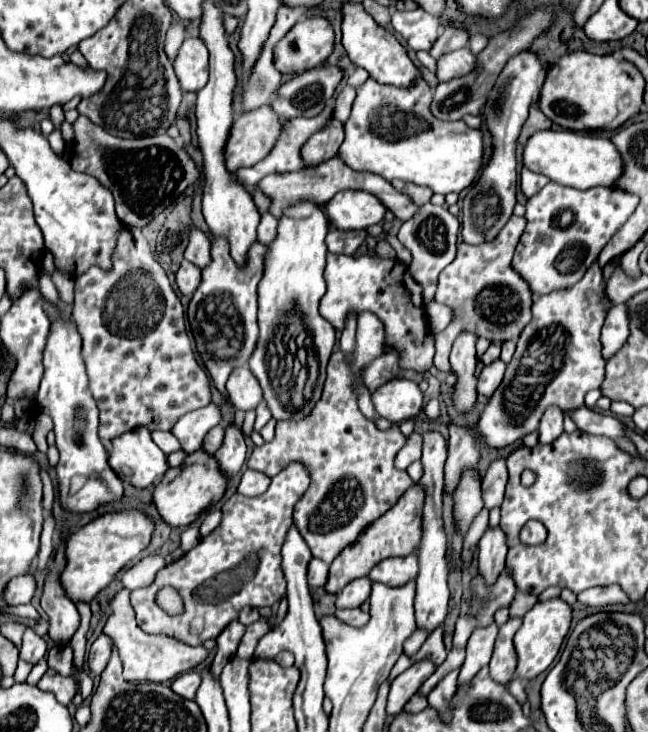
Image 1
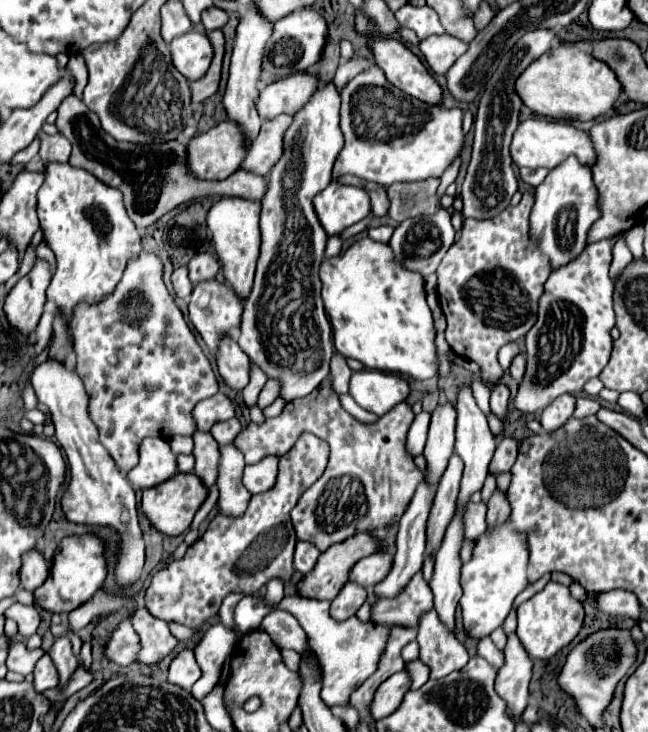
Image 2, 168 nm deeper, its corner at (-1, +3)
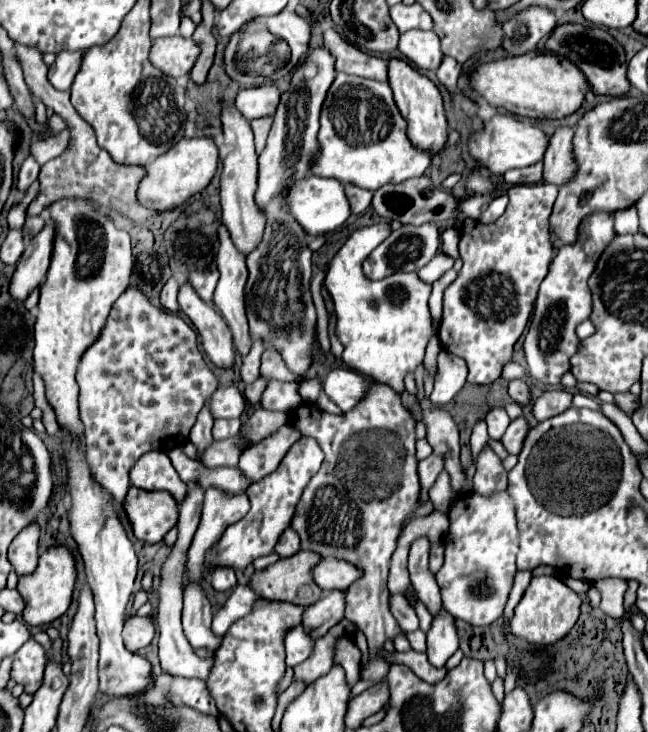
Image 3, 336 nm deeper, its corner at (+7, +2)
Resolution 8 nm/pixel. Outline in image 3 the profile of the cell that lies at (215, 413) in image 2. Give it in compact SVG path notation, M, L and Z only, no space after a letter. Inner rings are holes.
M219 386L211 396L211 414L213 418L239 418L245 410L245 396L237 386L223 388Z

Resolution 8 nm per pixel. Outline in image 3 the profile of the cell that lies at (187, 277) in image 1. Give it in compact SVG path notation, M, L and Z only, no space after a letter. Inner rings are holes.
M171 278L163 290L161 290L161 304L165 310L169 312L177 312L179 304L177 304L177 290L179 290L179 282L175 278Z

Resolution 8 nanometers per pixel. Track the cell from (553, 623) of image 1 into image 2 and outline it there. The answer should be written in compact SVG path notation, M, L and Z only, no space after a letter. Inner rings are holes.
M549 581L543 591L539 591L529 601L519 605L517 637L531 659L551 659L557 651L561 651L575 639L575 635L581 629L583 615L585 615L583 605L581 605L581 601L577 601L569 595L569 587Z

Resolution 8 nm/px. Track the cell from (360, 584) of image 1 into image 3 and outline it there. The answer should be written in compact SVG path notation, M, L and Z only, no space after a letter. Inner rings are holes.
M333 590L327 592L315 604L305 608L301 626L313 640L317 640L325 636L339 620L343 620L343 612L345 612L345 594L341 590Z

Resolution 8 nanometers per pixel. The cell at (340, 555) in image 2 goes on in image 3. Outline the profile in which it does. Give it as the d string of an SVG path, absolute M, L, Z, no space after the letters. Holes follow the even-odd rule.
M301 550L289 558L279 558L271 568L265 568L263 572L255 572L249 580L249 588L253 588L261 598L281 600L281 602L287 600L291 604L301 604L307 608L309 604L315 604L323 594L311 576L311 568L317 562L319 562L319 556L313 552L305 552L305 550Z

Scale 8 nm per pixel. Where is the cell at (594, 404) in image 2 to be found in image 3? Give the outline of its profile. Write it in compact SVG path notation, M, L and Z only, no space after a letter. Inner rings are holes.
M575 392L573 396L573 406L577 408L591 408L591 410L599 410L599 402L589 398L589 396L583 396L581 392Z

